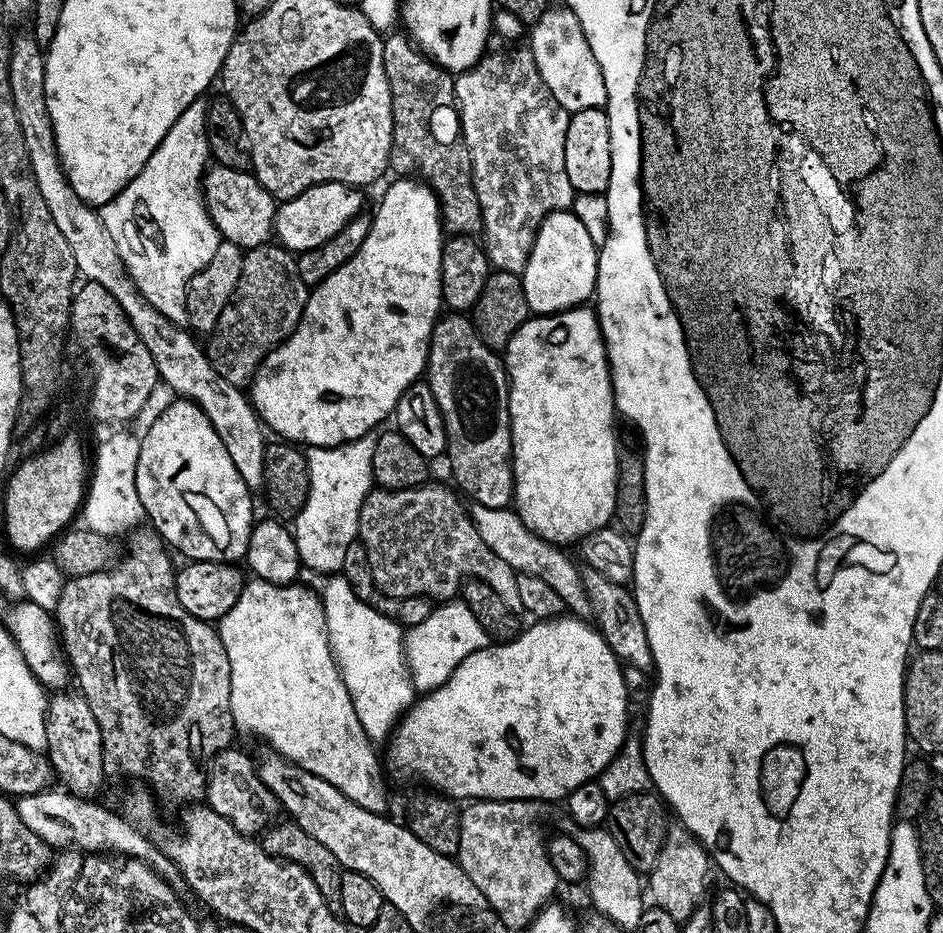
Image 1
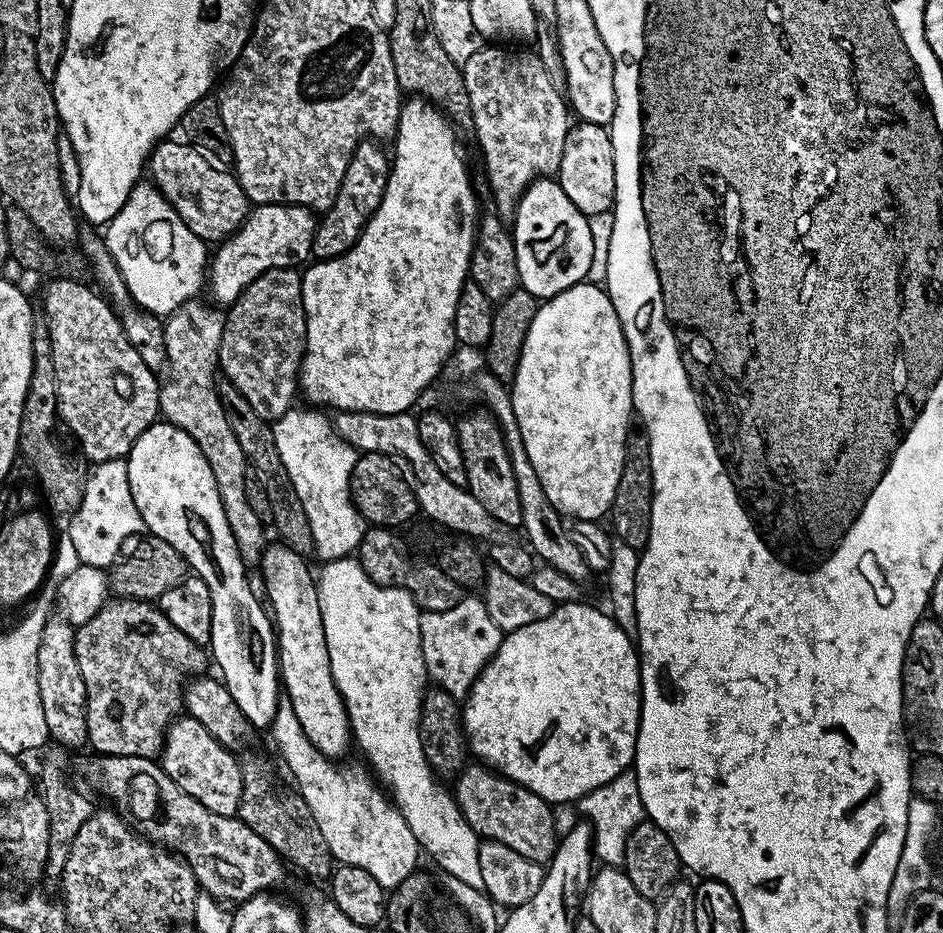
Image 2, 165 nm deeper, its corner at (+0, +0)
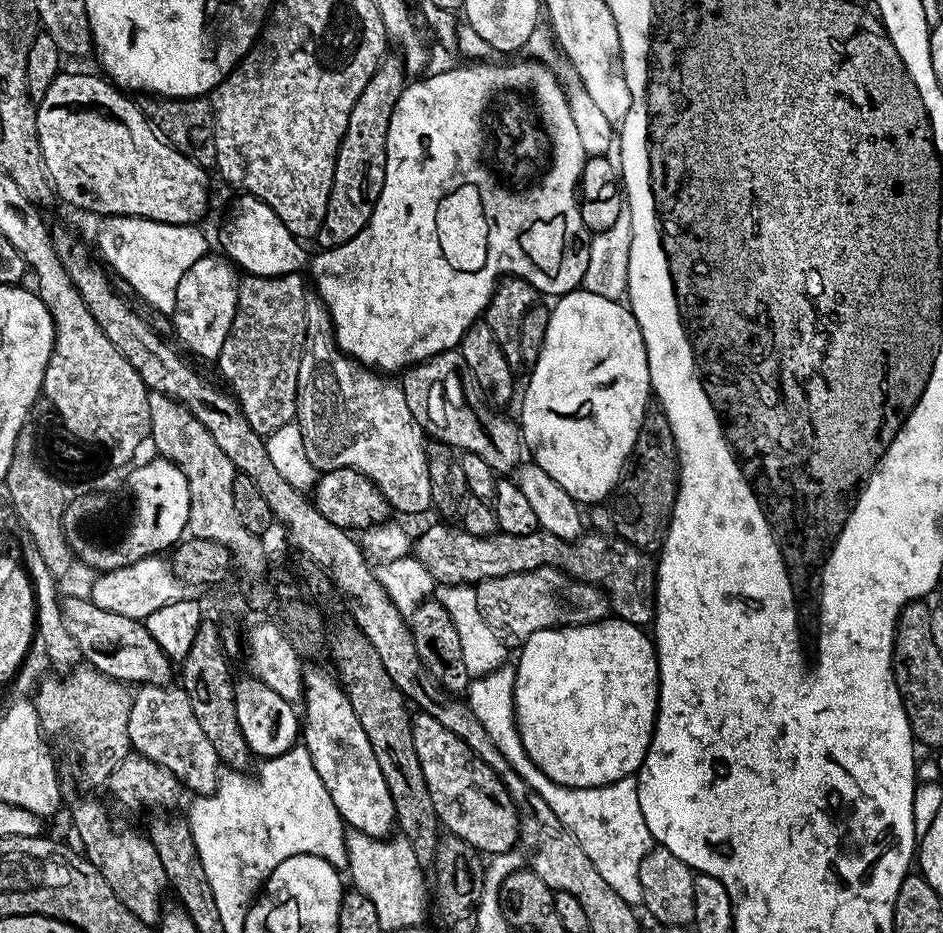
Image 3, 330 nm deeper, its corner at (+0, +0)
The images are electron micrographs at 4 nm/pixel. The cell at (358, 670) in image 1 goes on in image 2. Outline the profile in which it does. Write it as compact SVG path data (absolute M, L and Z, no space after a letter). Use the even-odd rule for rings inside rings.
M344 556L340 560L327 561L323 567L316 576L322 630L326 630L330 674L334 674L334 686L338 686L338 694L342 694L344 699L355 747L364 751L365 758L380 775L379 783L390 793L390 799L402 818L406 818L406 826L410 826L410 834L414 834L421 853L429 856L440 872L452 874L469 886L483 889L482 866L478 866L481 837L468 825L456 804L455 795L444 789L447 787L426 762L426 754L422 754L420 707L426 691L424 680L429 679L420 637L422 610L406 590L387 588L371 580L366 570L362 570L359 559Z

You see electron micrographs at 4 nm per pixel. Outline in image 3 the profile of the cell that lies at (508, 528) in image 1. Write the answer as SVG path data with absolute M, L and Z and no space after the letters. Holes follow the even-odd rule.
M309 299L306 322L308 337L304 343L302 362L298 366L294 421L300 427L302 446L306 446L306 458L310 458L310 462L321 473L338 470L339 467L352 467L360 471L377 484L378 490L397 513L429 511L432 508L432 495L428 459L424 453L426 433L414 414L410 414L403 387L397 381L396 384L392 381L395 379L385 378L379 371L352 359L337 346L328 308L319 299Z

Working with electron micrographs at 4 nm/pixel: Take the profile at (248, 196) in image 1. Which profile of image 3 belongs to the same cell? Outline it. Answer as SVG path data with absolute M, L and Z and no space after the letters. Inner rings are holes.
M61 71L59 76L50 82L50 90L38 101L34 108L36 117L36 133L40 143L40 153L44 159L44 168L48 171L48 179L52 181L55 195L60 196L68 204L73 204L76 208L81 208L84 212L101 212L101 217L110 216L140 216L144 220L153 220L163 224L190 224L195 225L196 220L204 216L204 211L208 208L208 175L209 173L201 164L191 160L189 156L184 156L178 149L173 148L167 140L161 138L156 129L148 123L144 117L141 105L135 104L121 89L109 82L103 75L87 76L84 72Z

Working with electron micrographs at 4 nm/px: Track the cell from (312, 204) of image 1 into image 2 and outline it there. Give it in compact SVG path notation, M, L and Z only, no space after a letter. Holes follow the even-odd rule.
M297 204L255 205L240 229L228 239L219 241L217 248L220 249L211 253L206 268L206 288L212 291L211 299L217 305L230 306L243 294L244 288L250 286L254 278L266 274L266 270L299 269L312 256L312 239L317 223L311 208Z

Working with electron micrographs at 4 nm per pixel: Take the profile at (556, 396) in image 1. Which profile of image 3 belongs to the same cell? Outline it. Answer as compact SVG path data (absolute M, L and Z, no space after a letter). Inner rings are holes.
M583 290L568 292L559 297L550 308L550 326L546 326L546 342L542 342L542 354L538 354L535 364L531 365L528 376L528 385L524 388L524 401L520 404L520 416L518 423L522 433L522 439L527 451L532 452L531 459L538 467L546 472L570 498L580 506L595 506L607 501L615 492L620 476L624 472L624 465L628 462L628 455L632 453L634 442L638 438L638 430L642 426L642 418L648 413L650 397L653 395L650 382L650 366L646 358L646 342L642 338L642 330L634 318L632 309L627 303L620 300L602 298L598 294L590 294Z

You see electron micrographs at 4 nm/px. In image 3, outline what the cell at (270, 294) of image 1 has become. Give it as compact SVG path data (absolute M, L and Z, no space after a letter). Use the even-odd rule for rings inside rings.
M289 270L283 274L264 274L268 276L245 275L240 281L234 322L230 322L230 334L226 334L226 342L222 342L220 351L218 367L221 374L232 386L231 393L236 397L246 422L250 422L252 429L265 438L274 430L293 423L296 418L298 366L308 337L306 314L310 299L309 293L304 293L304 280L300 274Z

